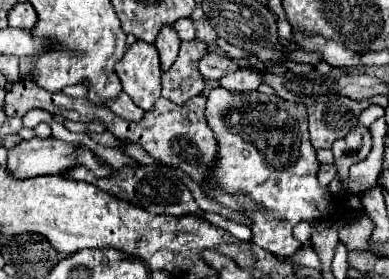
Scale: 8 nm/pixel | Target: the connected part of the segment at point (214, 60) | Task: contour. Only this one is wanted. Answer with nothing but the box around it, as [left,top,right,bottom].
[199,54,233,80]

